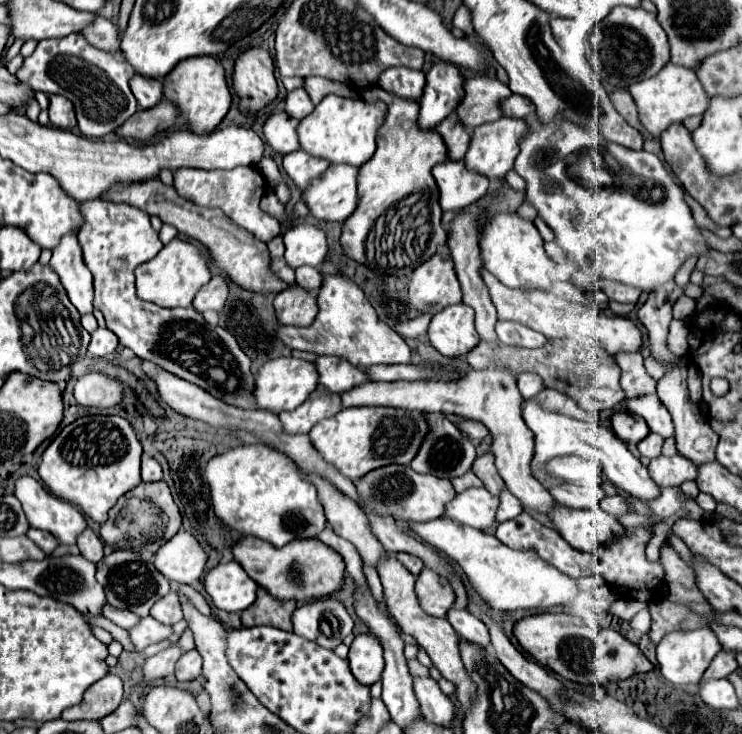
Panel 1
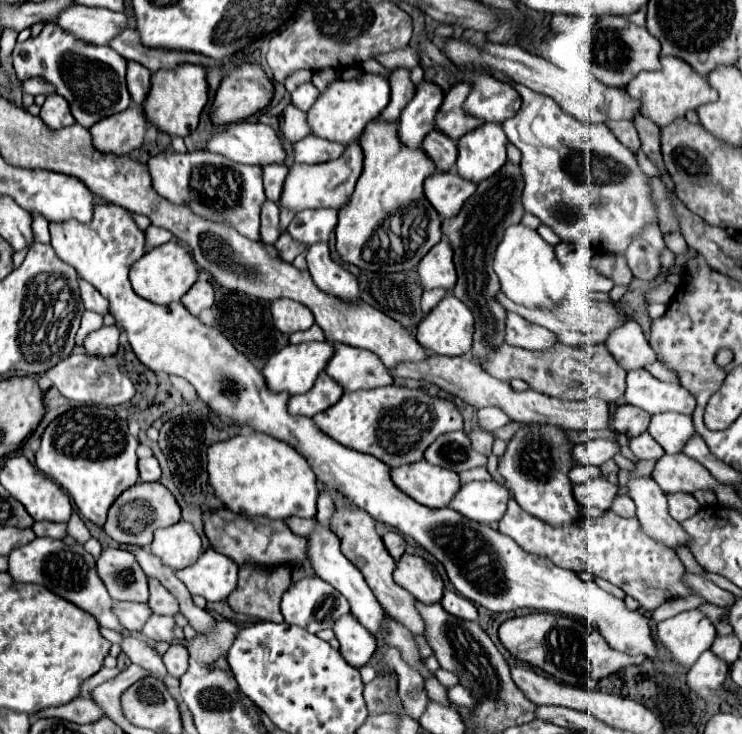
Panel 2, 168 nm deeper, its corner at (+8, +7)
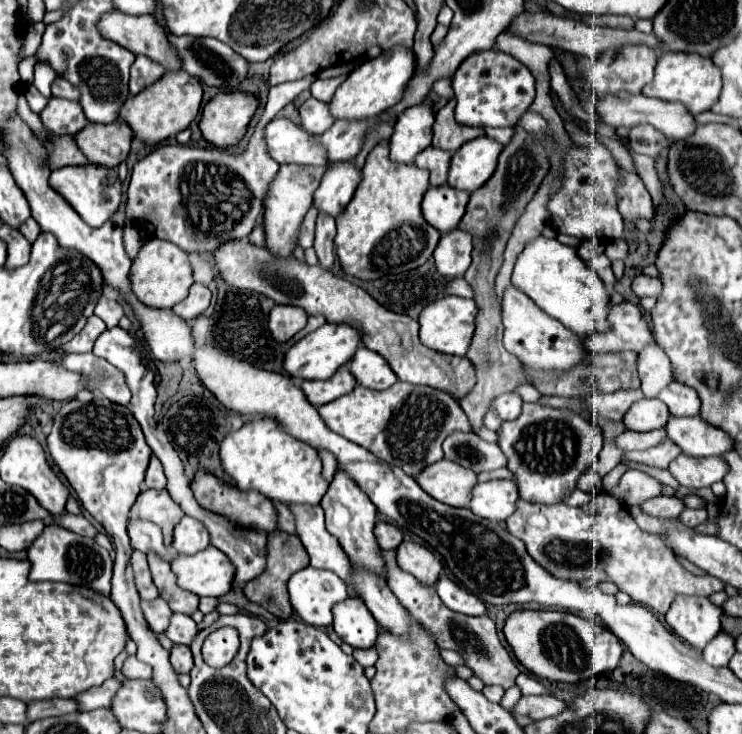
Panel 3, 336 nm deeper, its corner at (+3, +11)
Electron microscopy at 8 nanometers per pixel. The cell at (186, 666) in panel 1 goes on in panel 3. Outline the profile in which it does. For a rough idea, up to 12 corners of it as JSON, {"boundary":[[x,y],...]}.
{"boundary":[[188,646],[170,650],[170,664],[176,674],[192,670],[192,652]]}

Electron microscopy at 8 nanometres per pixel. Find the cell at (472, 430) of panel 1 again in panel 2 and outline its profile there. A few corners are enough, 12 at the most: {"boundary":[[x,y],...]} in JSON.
{"boundary":[[499,408],[477,412],[479,428],[491,432],[509,424],[509,416]]}

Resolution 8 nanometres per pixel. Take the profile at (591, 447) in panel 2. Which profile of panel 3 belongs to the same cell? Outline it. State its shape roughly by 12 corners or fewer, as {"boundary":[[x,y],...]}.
{"boundary":[[666,430],[624,432],[616,438],[622,450],[648,450],[668,440]]}

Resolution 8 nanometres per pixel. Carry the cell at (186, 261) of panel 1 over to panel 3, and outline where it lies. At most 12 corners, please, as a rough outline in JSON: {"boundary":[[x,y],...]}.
{"boundary":[[148,240],[130,290],[150,308],[188,296],[192,266],[172,242]]}

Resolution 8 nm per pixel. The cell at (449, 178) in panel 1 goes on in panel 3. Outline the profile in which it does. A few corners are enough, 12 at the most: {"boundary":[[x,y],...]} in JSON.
{"boundary":[[430,188],[422,216],[440,234],[458,226],[468,192]]}

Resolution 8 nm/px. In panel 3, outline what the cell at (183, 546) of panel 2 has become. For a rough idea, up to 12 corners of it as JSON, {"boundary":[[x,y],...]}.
{"boundary":[[184,516],[174,528],[172,548],[196,554],[210,544],[206,526]]}

